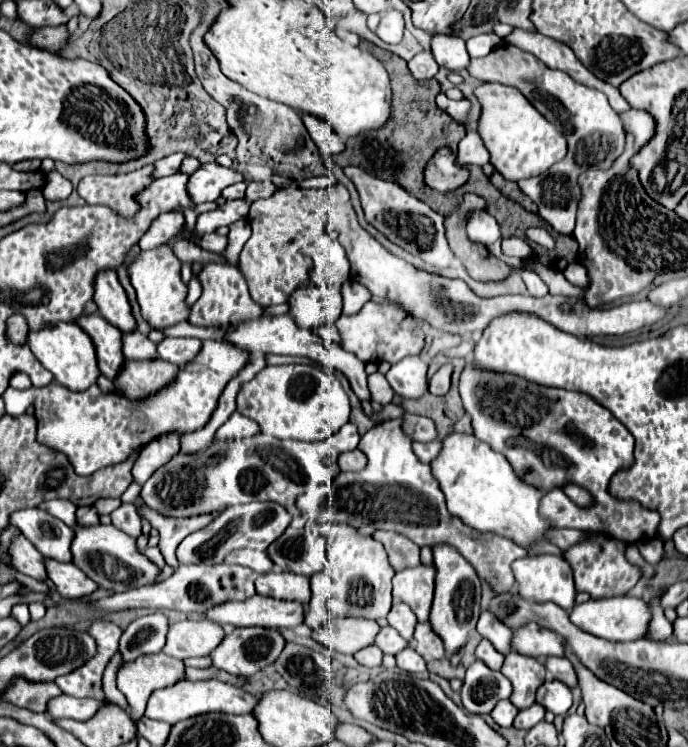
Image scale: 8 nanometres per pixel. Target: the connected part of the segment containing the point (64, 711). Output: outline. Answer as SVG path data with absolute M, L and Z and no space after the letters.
M57 696L53 700L49 700L47 704L47 714L51 718L73 718L73 720L87 720L93 718L93 714L97 714L97 710L101 710L101 706L111 704L111 700L103 698L101 702L93 702L93 698L73 698L73 696Z

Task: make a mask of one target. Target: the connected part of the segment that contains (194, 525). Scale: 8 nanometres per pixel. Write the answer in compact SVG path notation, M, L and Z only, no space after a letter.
M143 506L141 514L151 522L153 528L159 530L159 536L161 536L159 550L171 568L179 566L179 562L175 558L175 550L181 544L181 540L187 538L191 532L207 526L213 520L211 514L209 516L193 516L193 518L167 518L155 510L149 510L147 506Z

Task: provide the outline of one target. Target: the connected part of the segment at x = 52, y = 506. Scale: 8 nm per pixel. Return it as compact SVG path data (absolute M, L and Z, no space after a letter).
M49 500L49 502L43 502L39 508L47 510L53 516L63 518L63 522L67 526L71 526L71 528L75 526L75 510L77 508L73 506L73 502L69 502L69 500Z

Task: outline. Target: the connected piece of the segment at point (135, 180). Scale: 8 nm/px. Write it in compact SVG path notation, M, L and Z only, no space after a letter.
M143 166L129 174L113 174L113 176L85 176L77 192L87 204L105 204L115 212L133 214L137 204L133 196L151 184L153 166Z

